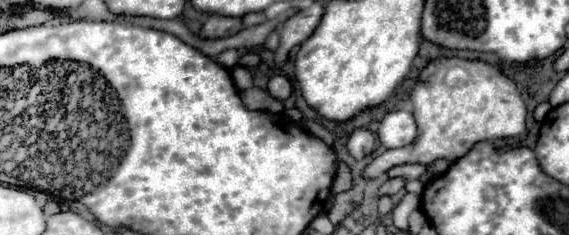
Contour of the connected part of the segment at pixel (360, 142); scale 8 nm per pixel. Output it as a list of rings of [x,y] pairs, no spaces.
[[[359,128],[349,136],[347,150],[355,160],[363,160],[367,154],[371,154],[375,150],[375,136],[369,130]]]

